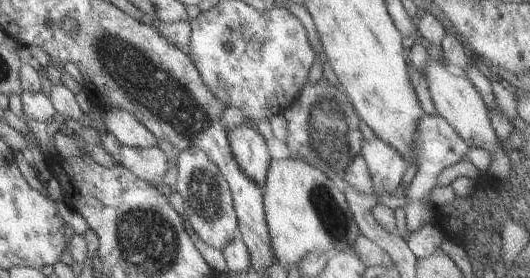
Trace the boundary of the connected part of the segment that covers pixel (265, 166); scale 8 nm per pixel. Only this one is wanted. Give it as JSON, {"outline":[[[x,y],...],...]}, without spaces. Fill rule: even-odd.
{"outline":[[[240,124],[228,132],[227,138],[242,171],[262,189],[271,164],[266,141],[254,125]]]}

